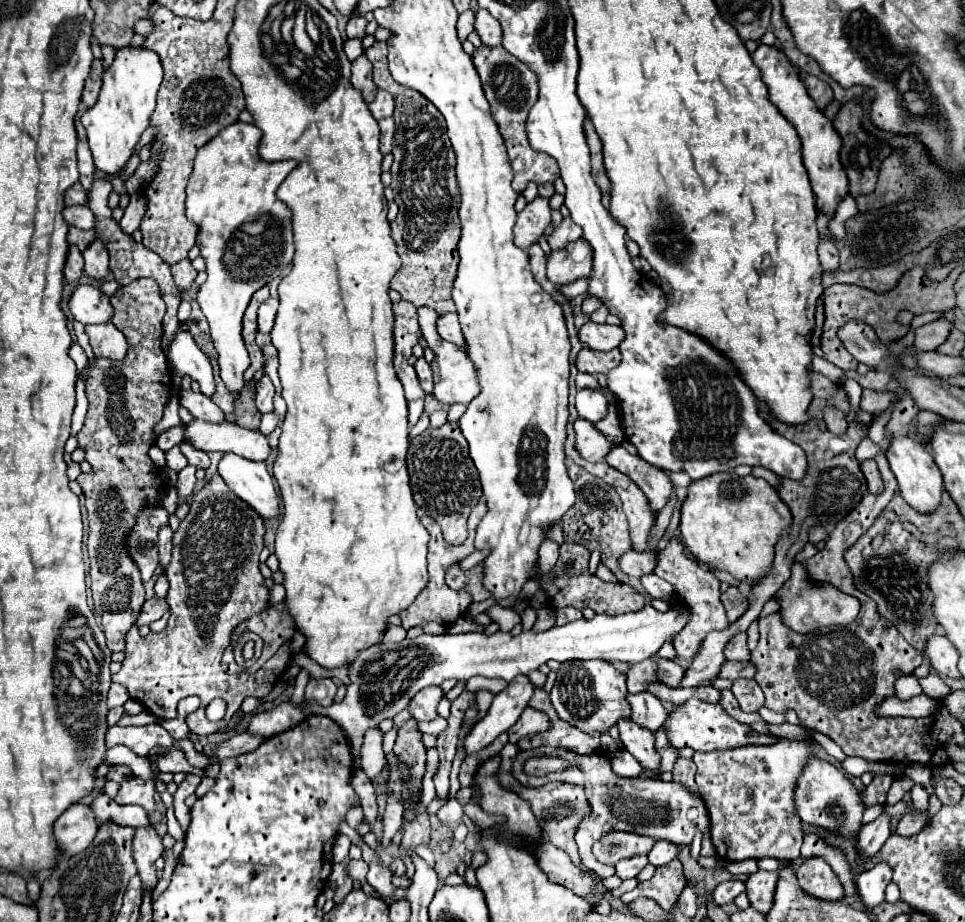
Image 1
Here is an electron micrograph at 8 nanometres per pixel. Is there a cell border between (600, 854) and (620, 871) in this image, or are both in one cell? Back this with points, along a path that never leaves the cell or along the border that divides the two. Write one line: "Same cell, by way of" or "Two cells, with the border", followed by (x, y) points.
Two cells, with the border (614, 867), (621, 859), (630, 859), (631, 857), (636, 857), (639, 855), (647, 855)

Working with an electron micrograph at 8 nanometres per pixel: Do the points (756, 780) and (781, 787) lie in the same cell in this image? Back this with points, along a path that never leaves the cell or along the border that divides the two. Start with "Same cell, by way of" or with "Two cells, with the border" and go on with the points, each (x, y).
Same cell, by way of (768, 780)

